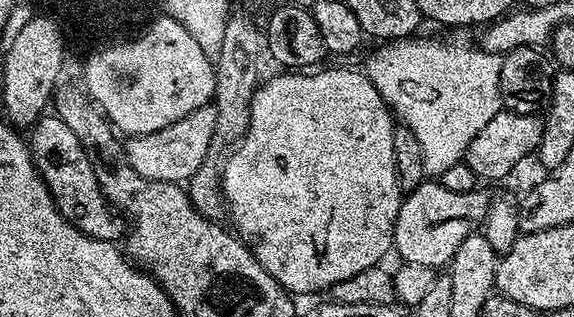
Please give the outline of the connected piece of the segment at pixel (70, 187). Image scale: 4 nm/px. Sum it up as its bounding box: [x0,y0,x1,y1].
[30,116,120,241]

